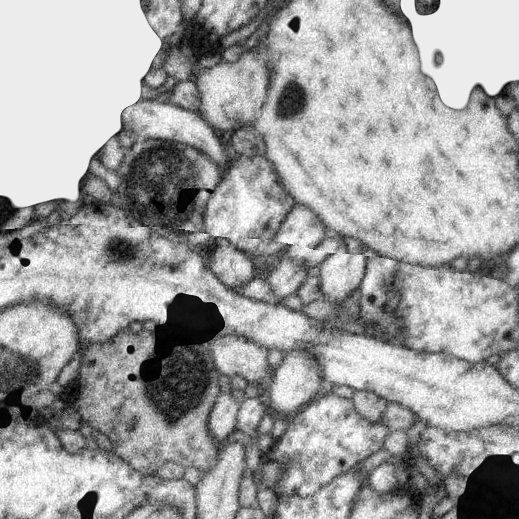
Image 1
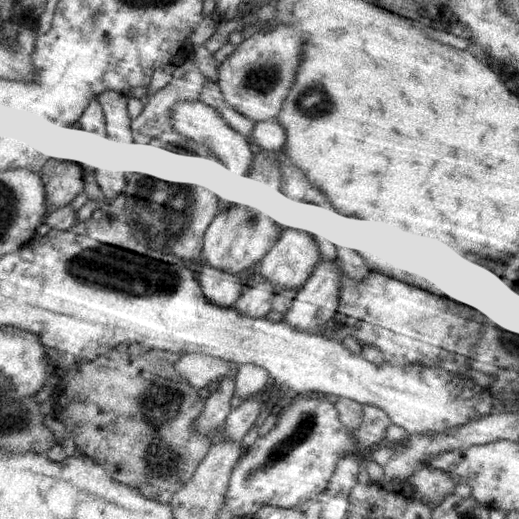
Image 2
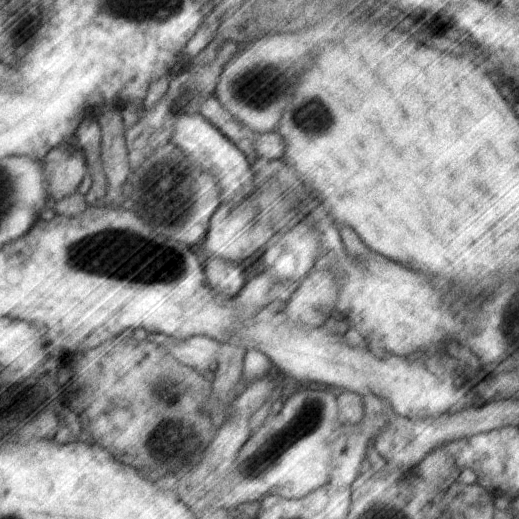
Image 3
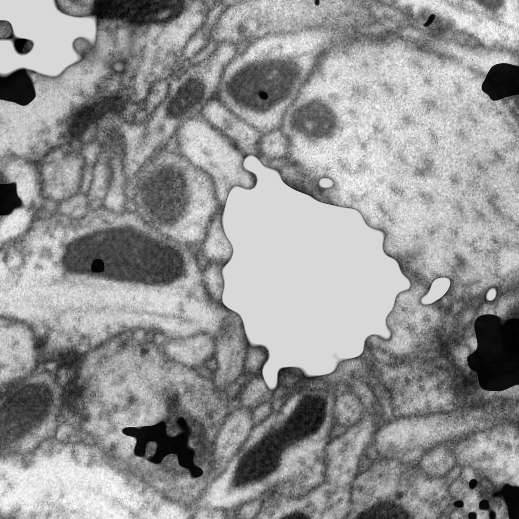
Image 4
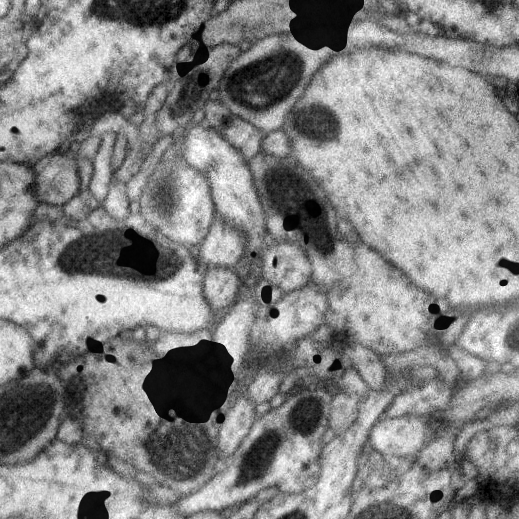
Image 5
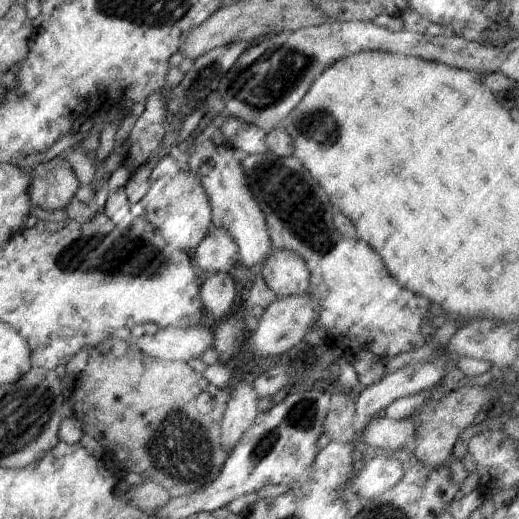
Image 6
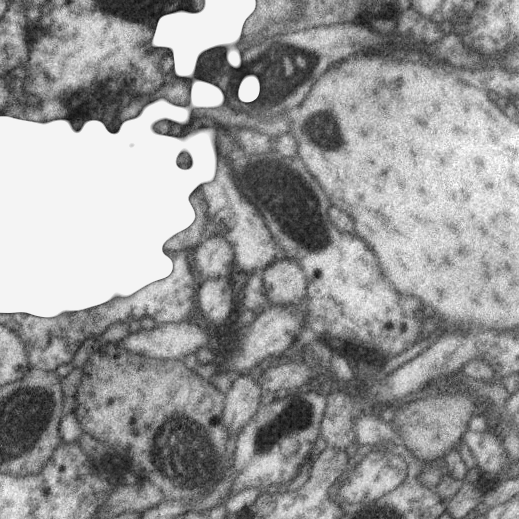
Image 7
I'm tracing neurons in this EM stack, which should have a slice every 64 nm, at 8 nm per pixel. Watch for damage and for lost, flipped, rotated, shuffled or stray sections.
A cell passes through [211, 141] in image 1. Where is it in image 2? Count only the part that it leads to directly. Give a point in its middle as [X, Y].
[196, 121]

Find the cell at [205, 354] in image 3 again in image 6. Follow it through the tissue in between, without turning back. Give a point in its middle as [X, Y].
[183, 345]

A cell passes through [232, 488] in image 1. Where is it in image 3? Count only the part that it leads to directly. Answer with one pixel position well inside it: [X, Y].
[199, 493]

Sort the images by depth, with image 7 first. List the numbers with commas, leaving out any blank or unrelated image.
7, 6, 5, 4, 3, 2, 1

